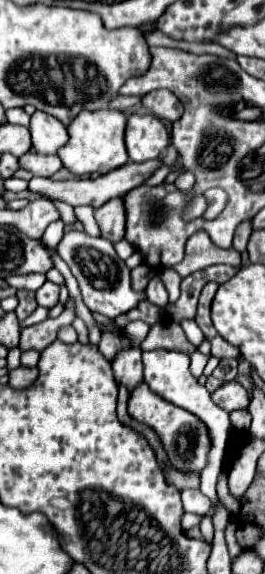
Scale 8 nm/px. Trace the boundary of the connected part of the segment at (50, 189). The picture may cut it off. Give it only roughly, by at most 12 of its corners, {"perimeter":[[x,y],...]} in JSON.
{"perimeter":[[130,162],[82,180],[32,178],[28,190],[100,208],[152,176],[162,162]]}

